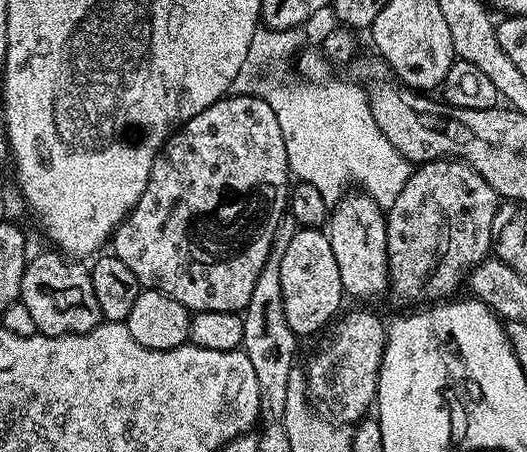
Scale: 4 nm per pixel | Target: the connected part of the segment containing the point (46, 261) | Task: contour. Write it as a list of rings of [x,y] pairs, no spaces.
[[[51,251],[40,252],[28,260],[22,274],[19,301],[30,310],[36,331],[41,336],[69,336],[94,330],[94,326],[101,324],[102,317],[89,269],[59,251]]]

